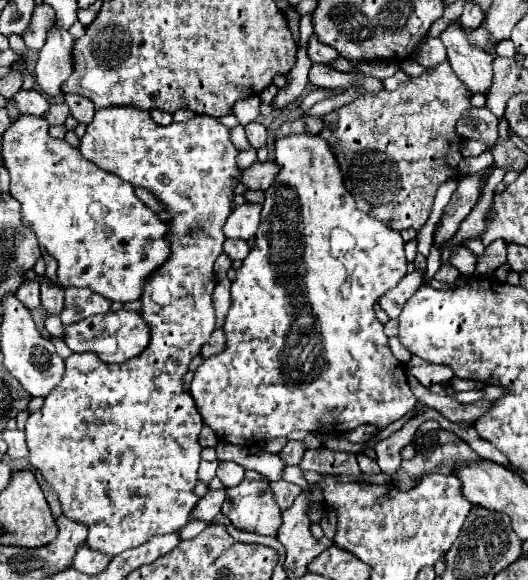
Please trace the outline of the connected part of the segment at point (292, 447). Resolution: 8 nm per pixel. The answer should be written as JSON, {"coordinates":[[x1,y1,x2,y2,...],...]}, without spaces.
{"coordinates":[[287,442,285,448,279,452,279,458,285,462,285,464,299,464,301,458,303,458,303,452,305,452,305,444,303,442]]}

